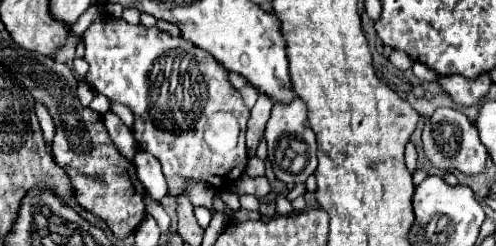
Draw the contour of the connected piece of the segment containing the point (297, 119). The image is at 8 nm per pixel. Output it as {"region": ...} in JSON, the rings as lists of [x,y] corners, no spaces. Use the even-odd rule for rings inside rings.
{"region":[[[294,97],[290,103],[274,103],[274,107],[272,107],[272,117],[270,117],[268,123],[266,123],[264,139],[266,139],[266,143],[268,143],[268,161],[270,161],[276,177],[278,177],[282,183],[294,185],[294,183],[306,181],[306,177],[316,171],[316,165],[318,165],[318,161],[316,161],[316,135],[314,135],[310,123],[308,123],[308,117],[306,117],[306,103],[304,103],[300,97]],[[294,141],[304,141],[304,143],[306,143],[308,163],[306,163],[306,167],[304,167],[302,173],[290,173],[290,171],[288,171],[288,163],[290,163],[290,159],[292,159],[296,153],[286,155],[286,151],[290,149],[290,147],[286,147],[286,143],[294,143]]]}

